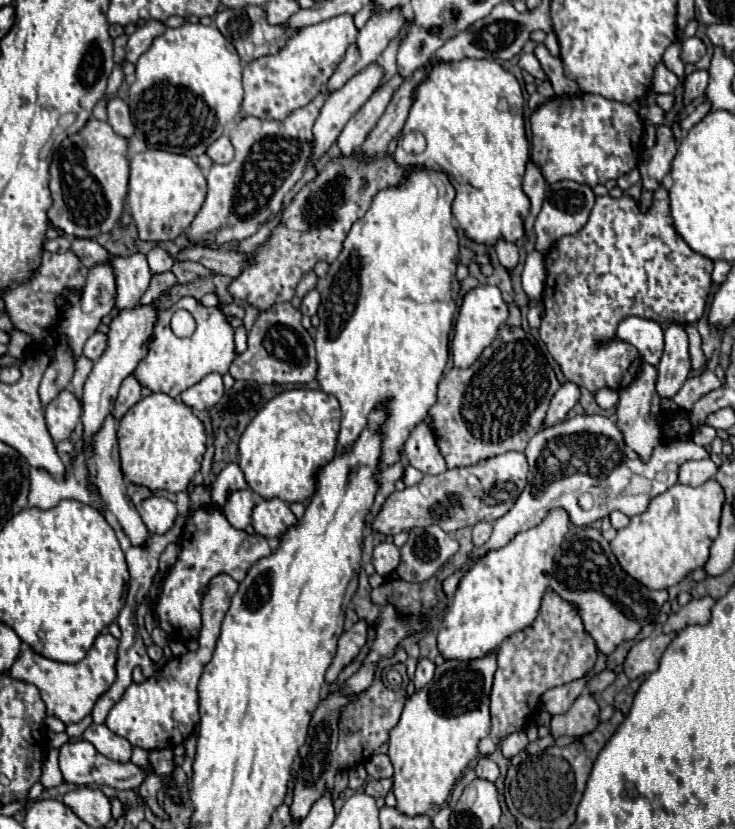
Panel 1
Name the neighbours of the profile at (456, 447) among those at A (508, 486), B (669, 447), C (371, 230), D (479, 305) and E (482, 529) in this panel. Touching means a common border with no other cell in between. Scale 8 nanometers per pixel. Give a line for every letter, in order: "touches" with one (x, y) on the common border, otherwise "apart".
A: touches (486, 459)
B: touches (532, 436)
C: touches (437, 393)
D: touches (480, 354)
E: apart

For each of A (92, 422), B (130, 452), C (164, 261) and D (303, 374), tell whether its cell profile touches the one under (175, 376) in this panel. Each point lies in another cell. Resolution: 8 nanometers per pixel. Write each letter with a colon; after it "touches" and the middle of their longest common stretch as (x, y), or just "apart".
A: touches (148, 343)
B: touches (165, 393)
C: apart
D: touches (231, 363)

